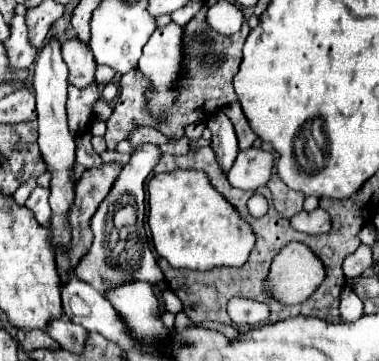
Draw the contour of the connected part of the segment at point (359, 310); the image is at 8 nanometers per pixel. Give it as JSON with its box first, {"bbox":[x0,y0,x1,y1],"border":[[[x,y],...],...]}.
{"bbox":[339,286,363,323],"border":[[[349,286],[343,288],[339,299],[339,311],[341,311],[341,319],[343,319],[345,323],[357,321],[357,319],[363,315],[363,303],[361,303],[361,299],[353,293]]]}

